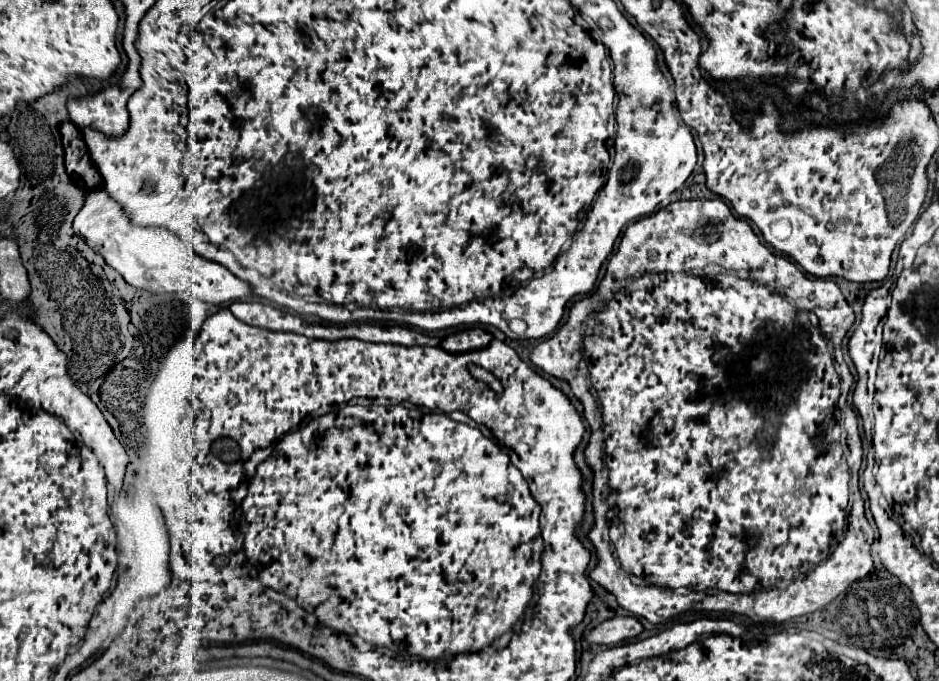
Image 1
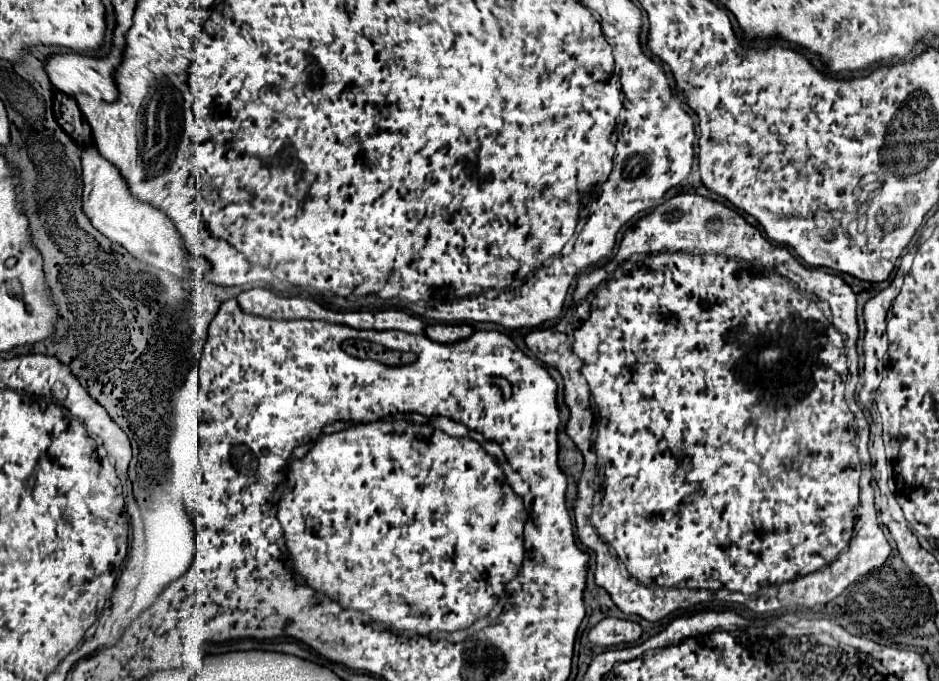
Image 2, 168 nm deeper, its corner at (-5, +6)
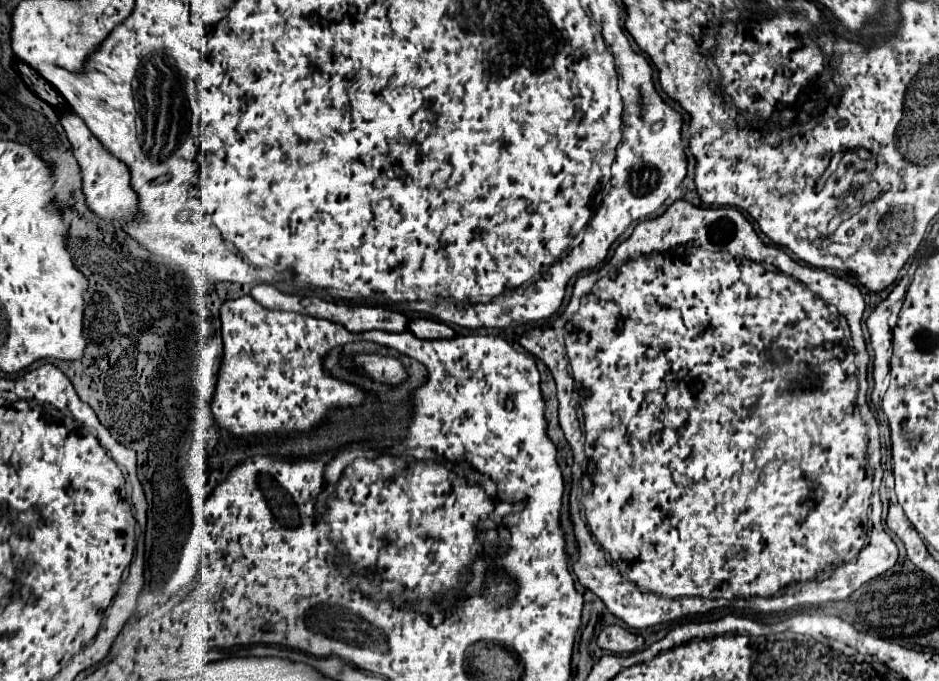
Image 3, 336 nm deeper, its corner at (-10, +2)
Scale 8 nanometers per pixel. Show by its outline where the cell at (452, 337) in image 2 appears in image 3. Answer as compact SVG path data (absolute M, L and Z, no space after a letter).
M411 319L409 331L419 339L449 339L455 337L455 331L439 321L433 319Z

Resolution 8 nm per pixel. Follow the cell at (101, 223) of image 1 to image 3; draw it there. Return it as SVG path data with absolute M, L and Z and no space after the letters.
M59 111L57 113L59 123L63 125L71 147L73 155L79 161L81 167L81 179L83 179L83 193L87 197L87 205L93 213L97 213L101 219L111 221L113 225L119 225L119 221L127 221L137 215L137 195L129 187L129 171L127 167L115 159L99 141L93 137L93 133L87 129L85 121L73 113L73 111Z

